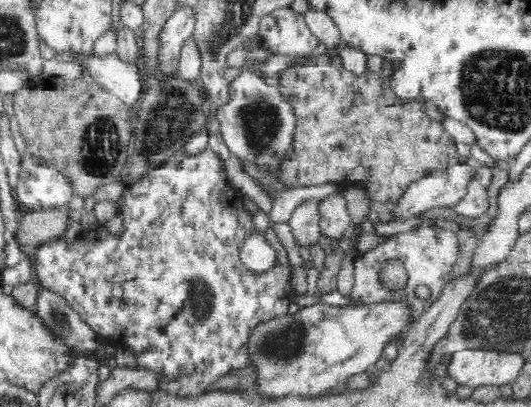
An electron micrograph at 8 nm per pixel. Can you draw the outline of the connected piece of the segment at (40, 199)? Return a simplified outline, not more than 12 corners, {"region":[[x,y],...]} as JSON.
{"region":[[23,154],[16,190],[21,211],[68,205],[63,172]]}

